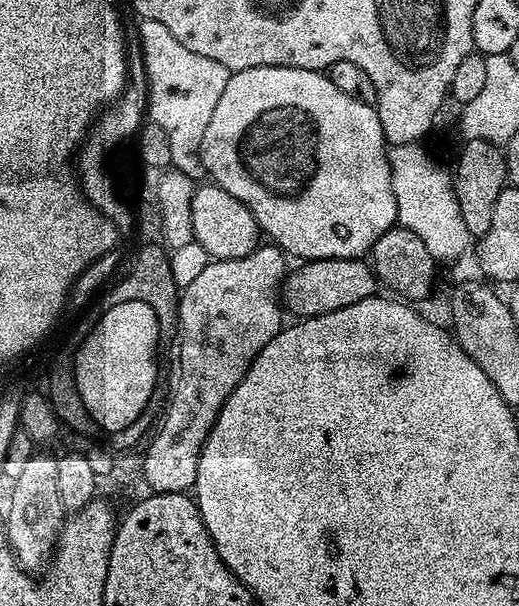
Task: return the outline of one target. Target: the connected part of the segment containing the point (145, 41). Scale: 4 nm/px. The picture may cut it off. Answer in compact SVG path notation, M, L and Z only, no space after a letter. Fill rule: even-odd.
M139 20L137 41L143 49L144 70L147 76L146 115L150 123L161 126L169 138L171 163L180 172L192 178L204 175L203 159L199 157L201 138L205 138L205 129L209 118L213 118L221 93L229 82L232 72L221 62L193 54L193 50L181 46L166 26L152 20Z

